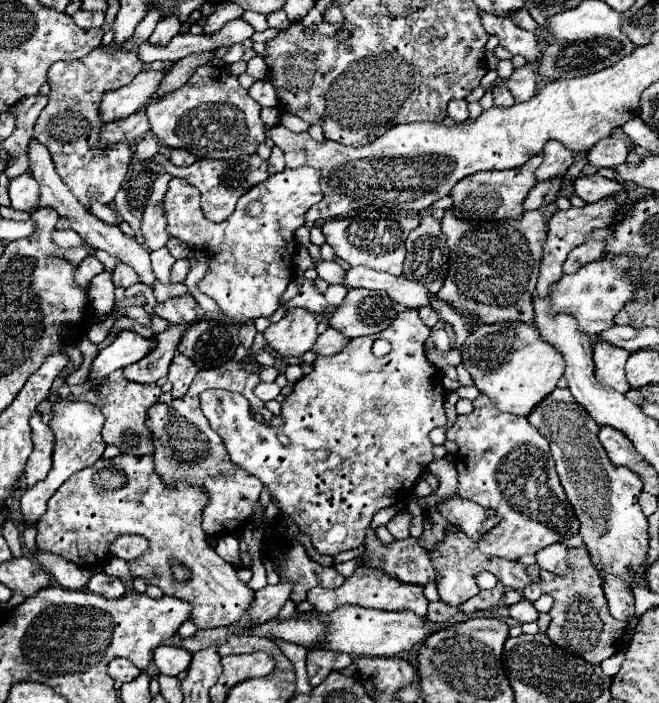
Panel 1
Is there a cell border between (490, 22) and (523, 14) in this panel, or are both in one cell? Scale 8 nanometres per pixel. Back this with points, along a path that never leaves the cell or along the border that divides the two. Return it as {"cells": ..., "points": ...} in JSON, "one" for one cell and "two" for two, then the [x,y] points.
{"cells":"two","points":[[503,17],[510,19],[511,21],[513,21],[513,23],[515,23],[515,25],[517,25],[517,27],[520,27],[525,31],[538,33]]}

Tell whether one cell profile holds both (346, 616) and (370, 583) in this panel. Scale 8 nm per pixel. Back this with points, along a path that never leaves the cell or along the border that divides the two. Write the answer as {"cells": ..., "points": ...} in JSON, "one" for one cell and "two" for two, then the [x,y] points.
{"cells":"two","points":[[320,614],[331,614],[340,606],[358,605],[359,607],[385,611],[411,610],[419,617],[427,616]]}

